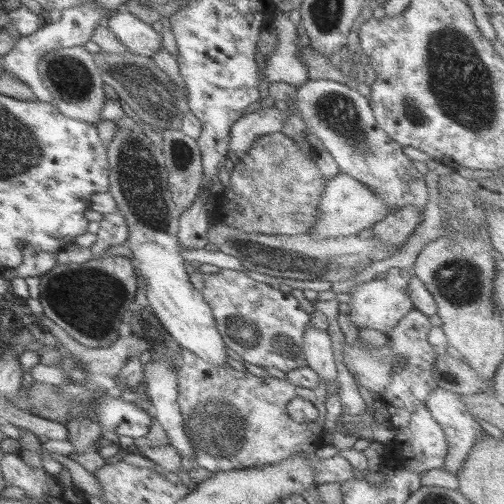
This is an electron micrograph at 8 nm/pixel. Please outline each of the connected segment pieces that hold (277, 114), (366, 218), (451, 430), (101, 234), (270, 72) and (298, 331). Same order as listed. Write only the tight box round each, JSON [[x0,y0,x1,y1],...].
[[227,106,288,157],[306,173,388,238],[425,387,486,475],[88,212,128,259],[265,11,307,88],[200,269,309,375]]

